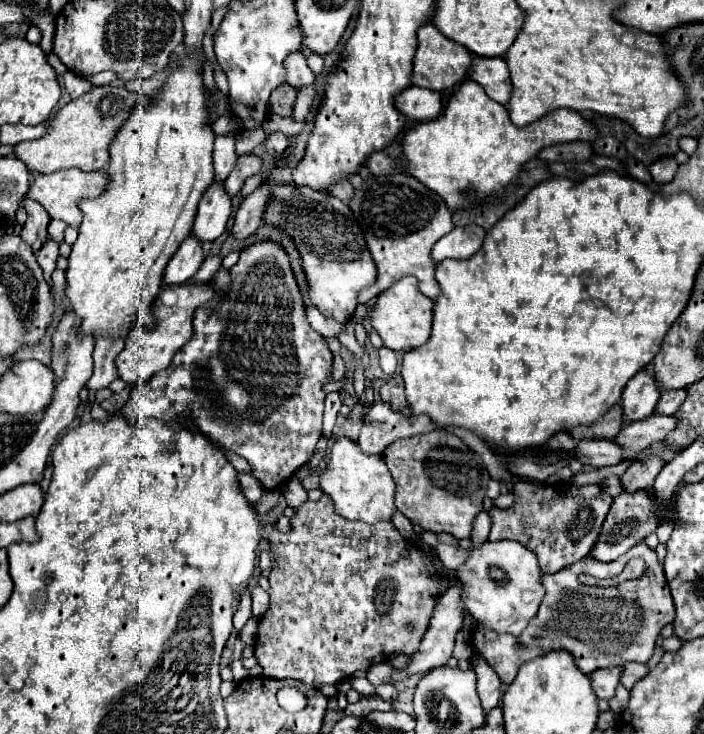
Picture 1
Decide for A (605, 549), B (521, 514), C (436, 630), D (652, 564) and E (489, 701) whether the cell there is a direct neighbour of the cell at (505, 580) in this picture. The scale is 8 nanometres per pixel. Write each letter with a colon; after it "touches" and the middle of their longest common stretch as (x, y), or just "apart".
A: apart
B: touches (525, 547)
C: touches (464, 589)
D: touches (528, 621)
E: apart

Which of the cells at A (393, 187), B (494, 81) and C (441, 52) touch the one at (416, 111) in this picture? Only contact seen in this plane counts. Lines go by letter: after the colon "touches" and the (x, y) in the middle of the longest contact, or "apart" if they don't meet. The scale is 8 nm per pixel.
A: apart
B: apart
C: touches (427, 87)

